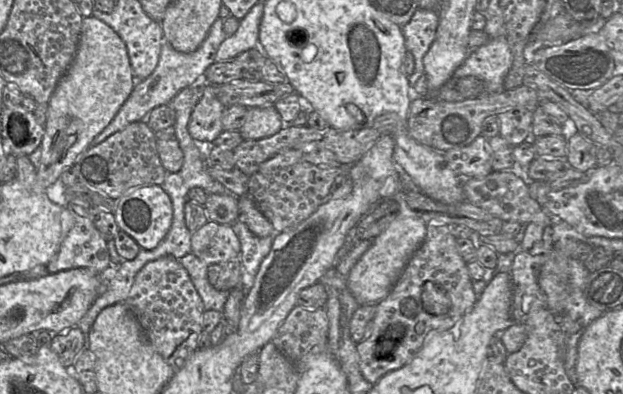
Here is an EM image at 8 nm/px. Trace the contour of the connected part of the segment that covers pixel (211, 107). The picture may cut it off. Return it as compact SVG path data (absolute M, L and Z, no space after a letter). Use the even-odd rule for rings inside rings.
M206 83L203 95L195 105L189 122L191 137L201 146L213 145L224 131L222 116L226 107L213 95L213 87Z

